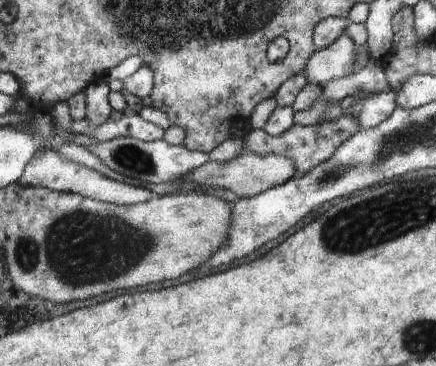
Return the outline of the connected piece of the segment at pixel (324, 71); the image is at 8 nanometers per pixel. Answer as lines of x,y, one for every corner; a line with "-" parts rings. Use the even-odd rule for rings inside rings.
345,30
341,31
341,35
331,45
322,50
312,52
310,58
307,60
307,65
303,67
303,77
306,81
324,85
329,80
339,79
349,74
351,69
354,69
355,49
355,43
345,35

